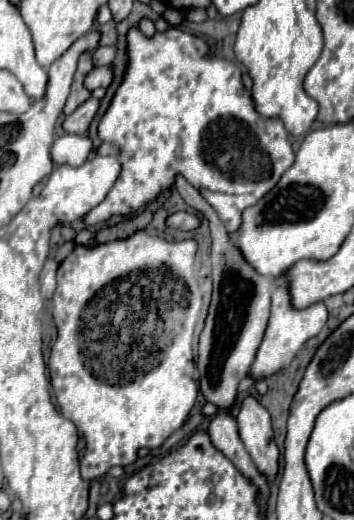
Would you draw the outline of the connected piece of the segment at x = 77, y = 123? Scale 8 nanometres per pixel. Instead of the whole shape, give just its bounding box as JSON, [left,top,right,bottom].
[63,98,99,134]

